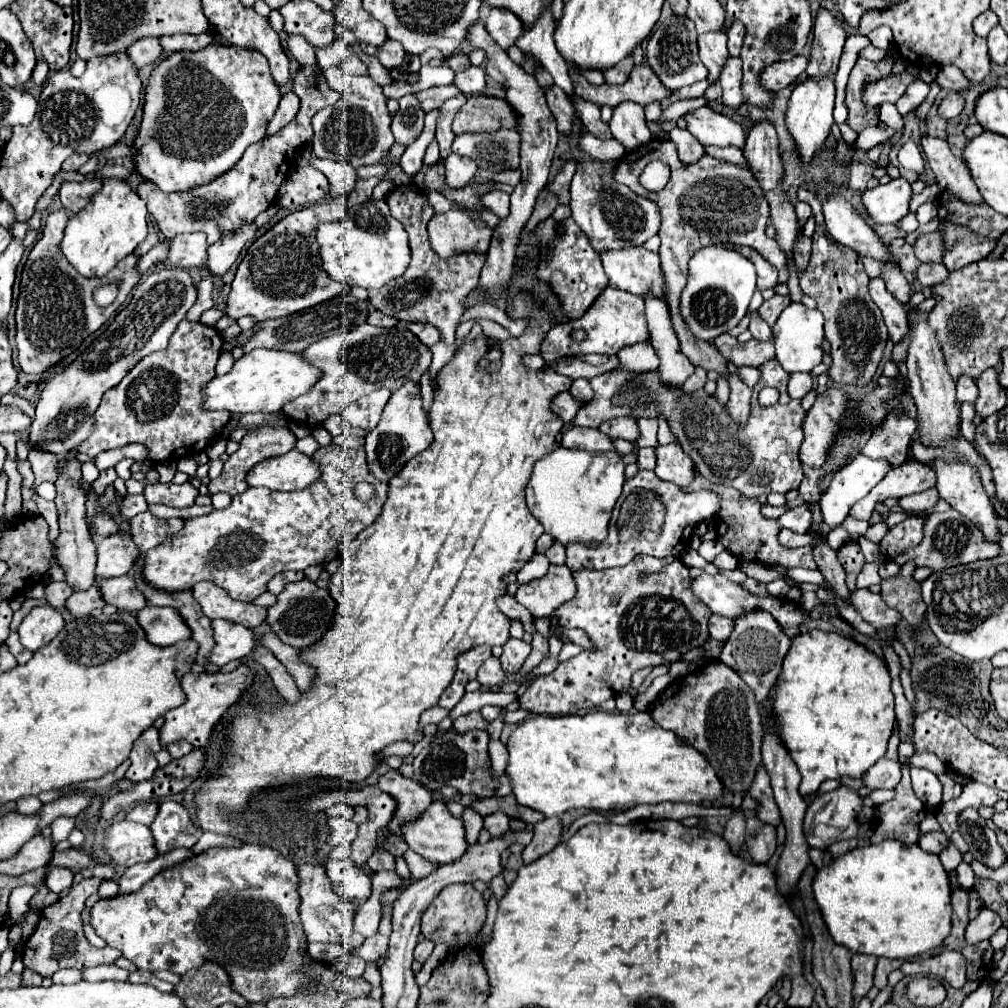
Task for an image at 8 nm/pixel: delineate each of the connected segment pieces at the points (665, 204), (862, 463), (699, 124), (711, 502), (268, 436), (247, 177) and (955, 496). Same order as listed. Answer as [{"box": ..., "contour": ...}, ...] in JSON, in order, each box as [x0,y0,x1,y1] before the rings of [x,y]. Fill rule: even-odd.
[{"box":[614,141,786,373],"contour":[[[650,141],[650,145],[644,145],[642,149],[634,149],[626,153],[614,167],[614,179],[628,185],[634,193],[654,201],[660,207],[662,225],[658,235],[662,239],[660,259],[662,259],[662,269],[666,277],[666,303],[670,309],[670,319],[674,325],[674,333],[680,341],[682,353],[690,359],[692,365],[700,365],[708,371],[714,369],[718,373],[726,371],[726,359],[720,355],[720,351],[716,351],[716,347],[710,341],[702,341],[686,329],[686,323],[682,321],[682,315],[680,315],[680,295],[686,285],[686,275],[688,275],[686,265],[690,257],[698,249],[708,245],[716,245],[716,243],[748,245],[756,249],[766,261],[770,261],[776,269],[782,269],[786,265],[786,257],[782,249],[778,249],[778,243],[766,237],[770,211],[758,181],[752,177],[752,173],[746,167],[726,163],[708,155],[704,155],[698,163],[686,167],[680,163],[676,147],[670,141]],[[654,159],[664,161],[672,171],[668,185],[660,193],[648,193],[638,183],[642,169]]]},{"box":[820,455,890,525],"contour":[[[858,455],[852,463],[834,473],[828,489],[820,497],[822,519],[828,525],[840,525],[850,507],[866,497],[872,487],[876,487],[882,477],[890,471],[890,465],[880,459],[868,459]]]},{"box":[684,107,744,149],"contour":[[[700,107],[694,113],[684,115],[688,121],[688,131],[704,145],[716,145],[716,147],[738,147],[742,149],[744,143],[744,131],[738,123],[734,123],[728,115],[712,111],[710,107]]]},{"box":[624,471,720,557],"contour":[[[638,471],[638,475],[630,481],[624,483],[624,491],[634,491],[634,489],[642,489],[642,491],[652,491],[660,497],[662,505],[664,505],[664,525],[662,525],[662,531],[658,535],[658,539],[652,543],[654,549],[652,555],[660,557],[658,553],[676,553],[676,551],[684,551],[688,545],[690,545],[690,537],[694,535],[694,529],[698,523],[706,521],[706,519],[712,519],[716,515],[716,511],[720,511],[720,499],[716,493],[712,491],[698,491],[698,493],[684,493],[680,491],[674,483],[668,483],[668,481],[660,481],[652,471]]]},{"box":[208,427,296,495],"contour":[[[258,427],[258,429],[250,431],[250,433],[246,433],[246,435],[242,437],[242,441],[240,441],[240,449],[224,461],[224,469],[222,469],[220,477],[216,477],[216,479],[212,479],[212,481],[208,483],[210,495],[220,493],[220,491],[226,491],[226,493],[230,493],[230,495],[244,493],[244,491],[248,489],[248,485],[246,485],[246,481],[244,481],[244,479],[246,479],[246,473],[248,473],[256,463],[260,463],[260,461],[264,461],[264,459],[268,459],[268,457],[274,457],[274,455],[284,455],[284,453],[288,453],[290,449],[294,449],[294,445],[296,445],[296,437],[294,437],[294,433],[290,433],[290,429],[286,429],[286,427]]]},{"box":[138,65,340,243],"contour":[[[318,65],[300,67],[296,77],[292,79],[292,91],[300,97],[298,115],[276,135],[250,145],[244,157],[228,173],[216,177],[214,181],[206,185],[194,187],[190,191],[164,193],[150,181],[144,181],[138,187],[138,195],[146,201],[148,211],[152,213],[164,237],[176,237],[178,233],[204,231],[208,235],[208,243],[216,243],[222,237],[220,227],[224,231],[234,231],[244,221],[254,221],[258,213],[266,211],[276,201],[276,193],[290,171],[292,155],[296,155],[296,151],[312,139],[312,123],[310,123],[312,117],[322,107],[334,105],[340,99],[340,93],[332,91],[326,85],[326,79]]]},{"box":[934,461,1000,543],"contour":[[[934,461],[934,467],[936,467],[936,489],[940,493],[940,497],[952,507],[956,509],[958,513],[962,513],[962,517],[970,519],[984,535],[986,541],[990,543],[1000,543],[1000,527],[998,527],[998,521],[996,521],[996,515],[994,515],[994,509],[992,509],[992,503],[980,483],[980,477],[976,473],[974,467],[970,467],[968,463],[948,463],[948,461]]]}]

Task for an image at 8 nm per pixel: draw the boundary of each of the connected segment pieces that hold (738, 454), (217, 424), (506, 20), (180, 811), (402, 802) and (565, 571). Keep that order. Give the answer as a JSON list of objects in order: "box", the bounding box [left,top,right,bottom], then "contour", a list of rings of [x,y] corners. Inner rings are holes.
[{"box":[574,361,806,497],"contour":[[[768,361],[758,369],[760,381],[752,393],[752,411],[746,425],[734,423],[728,409],[718,403],[716,395],[708,395],[704,389],[686,395],[682,387],[666,389],[666,385],[662,385],[662,377],[658,377],[658,369],[650,373],[630,373],[628,369],[622,369],[622,365],[590,379],[594,395],[600,397],[594,397],[594,401],[582,407],[574,423],[578,427],[598,428],[602,421],[610,421],[614,417],[664,417],[678,443],[682,443],[684,453],[694,461],[698,473],[710,483],[734,487],[750,497],[762,497],[768,493],[784,495],[790,489],[798,489],[804,479],[798,451],[804,439],[802,421],[806,411],[798,399],[788,395],[786,385],[790,375],[782,369],[782,365],[778,365],[778,361]],[[764,387],[774,387],[780,391],[776,405],[764,407],[758,403],[758,393]]]},{"box":[78,319,231,463],"contour":[[[188,319],[180,321],[178,329],[170,337],[170,345],[166,351],[152,353],[144,357],[114,389],[108,389],[106,397],[102,397],[96,413],[94,413],[94,433],[78,447],[80,453],[94,459],[98,453],[116,449],[128,443],[142,443],[148,449],[148,461],[164,463],[174,461],[170,457],[188,457],[204,451],[224,429],[230,420],[231,414],[226,410],[204,411],[200,407],[202,395],[200,387],[216,375],[216,361],[222,351],[222,335],[214,327],[206,327],[202,323],[192,323]]]},{"box":[486,9,524,49],"contour":[[[492,9],[486,19],[486,31],[502,49],[508,49],[524,33],[524,25],[512,11]]]},{"box":[150,801,202,855],"contour":[[[160,801],[158,815],[150,825],[150,831],[154,833],[158,855],[170,853],[178,847],[190,849],[202,835],[202,831],[198,831],[190,821],[188,809],[176,801]]]},{"box":[378,771,432,835],"contour":[[[398,771],[384,773],[378,781],[378,787],[382,791],[390,793],[398,801],[396,817],[388,825],[396,835],[400,835],[400,823],[416,819],[432,803],[432,797],[430,797],[428,789],[424,789],[414,779],[408,779],[404,775],[400,775]]]},{"box":[514,565,574,617],"contour":[[[550,565],[548,573],[528,585],[520,585],[514,599],[524,605],[532,617],[550,617],[562,603],[574,597],[574,579],[566,565]]]}]

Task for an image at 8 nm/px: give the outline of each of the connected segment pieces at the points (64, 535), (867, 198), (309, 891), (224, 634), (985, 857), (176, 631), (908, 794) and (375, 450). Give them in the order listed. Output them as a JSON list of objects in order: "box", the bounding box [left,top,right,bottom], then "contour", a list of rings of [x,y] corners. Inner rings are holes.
[{"box":[54,453,96,591],"contour":[[[66,453],[66,469],[58,473],[56,489],[58,495],[54,499],[58,507],[58,521],[60,521],[60,537],[56,539],[56,561],[66,569],[66,581],[74,591],[86,591],[94,585],[94,567],[96,567],[96,545],[90,539],[90,529],[86,521],[86,493],[82,493],[82,463],[76,459],[76,453]]]},{"box":[862,177,912,223],"contour":[[[904,177],[892,179],[886,185],[864,191],[862,203],[874,223],[898,223],[908,215],[912,187]]]},{"box":[298,863,358,943],"contour":[[[298,863],[298,895],[300,895],[300,919],[304,925],[304,933],[308,937],[308,943],[320,941],[320,943],[340,943],[340,937],[348,937],[352,931],[352,921],[358,911],[358,905],[342,901],[332,891],[330,879],[324,873],[322,865],[312,865],[312,863]]]},{"box":[208,619,256,667],"contour":[[[214,619],[212,629],[214,629],[214,643],[216,643],[212,647],[212,653],[208,655],[208,663],[212,665],[222,667],[234,659],[242,659],[250,655],[252,649],[256,647],[254,633],[244,625],[226,619]]]},{"box":[958,807,1006,869],"contour":[[[970,807],[970,809],[962,811],[958,827],[976,861],[984,863],[990,869],[998,869],[1004,865],[1006,853],[998,845],[996,833],[988,827],[986,819],[982,819],[976,809]]]},{"box":[136,605,190,647],"contour":[[[148,605],[136,617],[146,633],[146,639],[152,645],[168,647],[168,645],[174,645],[174,643],[190,637],[190,629],[186,627],[182,617],[172,607]]]},{"box":[872,767,924,843],"contour":[[[902,767],[902,781],[896,787],[896,797],[888,803],[876,807],[880,825],[872,835],[872,843],[880,843],[884,839],[902,839],[902,823],[904,823],[904,843],[916,843],[920,837],[918,823],[924,819],[924,805],[914,795],[910,783],[910,769]]]},{"box":[366,383,432,481],"contour":[[[408,383],[398,389],[390,401],[384,407],[382,419],[366,435],[366,453],[368,453],[368,465],[374,477],[380,481],[388,481],[392,475],[396,475],[416,453],[424,451],[432,441],[432,429],[428,425],[428,413],[422,407],[422,395],[418,383]]]}]

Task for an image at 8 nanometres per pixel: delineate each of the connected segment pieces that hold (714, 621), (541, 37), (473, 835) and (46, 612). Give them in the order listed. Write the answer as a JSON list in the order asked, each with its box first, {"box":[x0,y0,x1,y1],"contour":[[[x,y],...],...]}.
[{"box":[710,615,734,641],"contour":[[[712,615],[710,617],[710,637],[724,641],[726,637],[730,637],[734,627],[734,621],[730,617],[722,617],[722,615]]]},{"box":[516,9,574,97],"contour":[[[546,9],[542,13],[542,17],[532,25],[532,29],[526,31],[516,41],[516,45],[524,53],[534,55],[548,69],[548,73],[554,77],[554,83],[568,97],[574,97],[574,87],[572,87],[572,81],[570,81],[570,75],[568,75],[568,65],[566,65],[564,57],[558,53],[552,35],[554,35],[554,21],[552,21],[550,9]]]},{"box":[462,807,482,845],"contour":[[[466,807],[462,813],[462,821],[464,821],[464,829],[466,829],[466,843],[474,845],[478,841],[478,833],[482,829],[482,815],[474,813],[474,809]]]},{"box":[18,605,64,651],"contour":[[[42,605],[42,607],[34,607],[24,617],[24,621],[18,627],[18,633],[26,649],[38,651],[40,647],[48,645],[62,627],[64,627],[64,619],[58,613],[58,609],[50,605]]]}]

